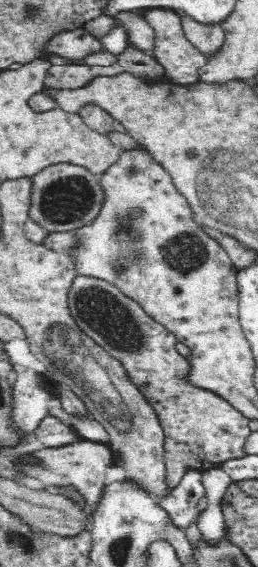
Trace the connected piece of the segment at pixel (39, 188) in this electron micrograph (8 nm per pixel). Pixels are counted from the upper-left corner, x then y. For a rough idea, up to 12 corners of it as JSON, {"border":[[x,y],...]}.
{"border":[[60,162],[31,179],[42,244],[72,253],[105,196],[98,176]]}

